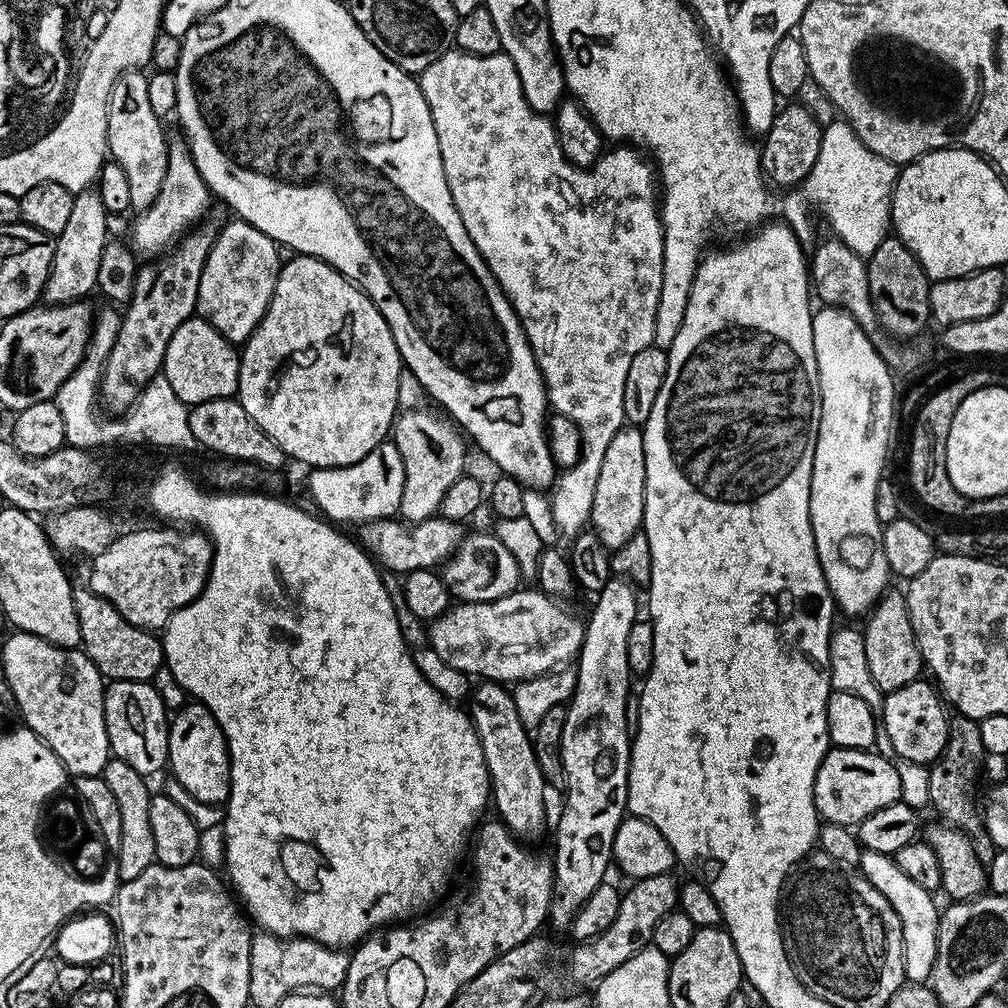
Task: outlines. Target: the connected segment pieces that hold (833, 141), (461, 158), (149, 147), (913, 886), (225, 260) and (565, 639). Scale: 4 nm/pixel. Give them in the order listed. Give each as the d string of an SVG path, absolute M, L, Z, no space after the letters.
M839 123L824 128L818 162L814 162L810 174L798 190L785 195L788 197L784 200L782 220L801 242L808 242L812 236L808 204L821 204L824 216L832 227L831 235L859 256L867 258L874 254L874 250L878 250L878 242L890 234L892 191L896 188L898 168L885 156L874 154L874 150L866 147L851 124Z
M449 50L441 54L424 72L419 73L420 89L426 98L426 106L430 106L430 118L434 118L434 130L438 134L438 150L442 158L442 166L446 174L446 182L450 190L450 198L454 198L454 206L462 218L462 226L466 226L466 234L474 242L478 254L486 262L486 266L494 274L500 284L504 297L516 311L522 330L532 347L532 353L544 379L544 388L548 391L548 402L551 411L557 416L572 420L580 432L580 459L563 469L557 475L551 489L552 520L556 528L567 538L575 538L579 532L585 531L592 514L594 502L594 486L598 486L598 474L602 471L602 457L606 455L606 446L610 446L610 438L625 427L624 407L622 406L622 390L626 390L626 374L630 371L630 358L638 354L638 350L646 350L654 344L654 318L658 314L658 294L662 294L662 258L664 257L664 227L660 221L660 202L658 199L658 176L643 151L632 146L612 146L589 168L575 168L562 154L562 146L558 146L555 123L545 113L535 112L526 102L526 94L522 94L522 82L518 78L518 70L514 70L514 62L505 52L495 52L489 56L476 56L472 52Z
M140 70L123 72L114 82L108 99L108 150L111 159L122 170L126 170L126 179L130 186L130 209L139 214L154 206L154 198L158 198L158 190L162 190L162 178L166 178L168 169L168 142L169 137L164 136L165 121L150 107L150 90L148 89L148 76Z
M861 851L859 871L890 902L890 906L898 914L902 926L902 958L904 959L904 975L913 984L924 984L934 970L934 958L938 954L938 926L941 909L936 908L933 893L922 890L918 882L906 878L902 870L898 870L895 859L886 854Z
M232 218L225 228L219 229L198 282L196 312L199 319L214 326L234 346L250 339L270 306L282 267L279 251L275 240L239 218Z
M517 590L511 592L508 597L503 596L490 602L453 603L451 607L431 621L432 629L428 632L427 643L437 652L438 657L452 666L454 670L472 678L480 675L480 678L487 678L492 682L509 682L508 680L519 682L534 679L536 676L549 673L575 661L584 641L585 621L581 617L579 620L578 617L571 616L564 609L563 603L553 600L551 596L545 596L539 590L524 591Z

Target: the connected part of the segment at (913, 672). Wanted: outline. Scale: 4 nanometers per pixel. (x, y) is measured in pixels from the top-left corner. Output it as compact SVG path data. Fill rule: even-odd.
M885 591L877 600L863 621L864 626L862 625L870 676L884 694L902 690L902 686L919 680L922 676L922 657L914 638L914 626L908 617L908 601L903 591L892 591Z

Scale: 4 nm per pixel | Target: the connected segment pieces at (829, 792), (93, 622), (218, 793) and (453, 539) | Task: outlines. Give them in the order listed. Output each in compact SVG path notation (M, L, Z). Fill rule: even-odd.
M829 747L828 752L822 758L818 766L818 774L814 778L814 806L816 814L821 821L829 824L847 824L859 826L874 810L882 810L882 806L890 806L900 800L902 782L899 781L898 770L895 763L887 760L875 750L850 750L849 748Z
M73 587L72 597L80 627L82 651L94 662L100 675L109 681L151 681L152 675L164 664L163 643L151 631L131 625L110 601L104 600L89 587Z
M188 702L168 725L168 763L171 779L177 780L200 803L223 805L232 789L228 763L228 739L206 705ZM172 768L172 772L171 772Z
M396 518L370 520L359 525L359 543L381 569L407 574L419 568L435 569L455 552L466 532L457 521L433 518L409 526Z

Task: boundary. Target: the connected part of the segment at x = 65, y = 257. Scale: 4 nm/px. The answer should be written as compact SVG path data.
M77 191L72 197L74 202L70 210L70 218L66 227L55 237L54 258L52 268L48 272L48 280L44 283L43 299L48 304L68 304L72 300L87 297L88 291L95 289L98 278L98 264L102 259L102 250L110 241L108 220L110 214L102 206L99 191Z

